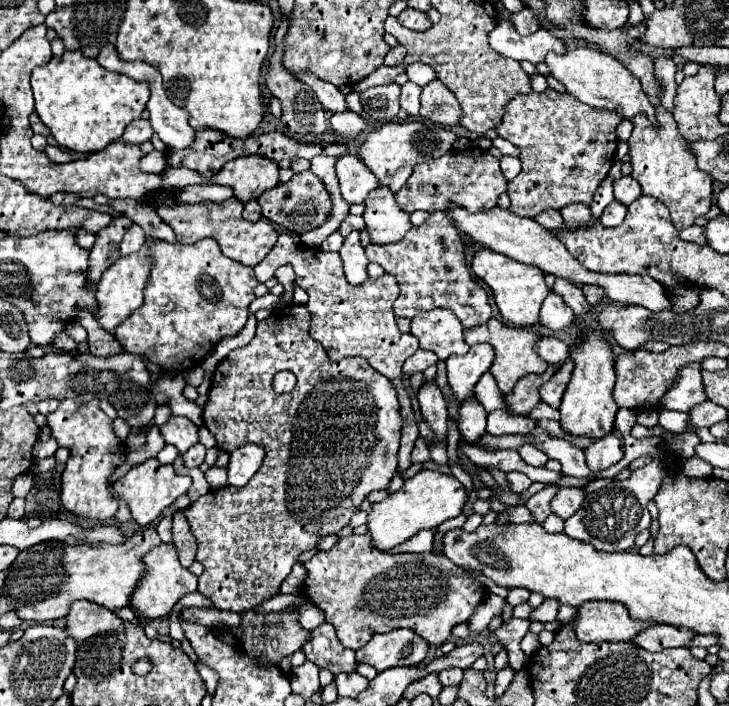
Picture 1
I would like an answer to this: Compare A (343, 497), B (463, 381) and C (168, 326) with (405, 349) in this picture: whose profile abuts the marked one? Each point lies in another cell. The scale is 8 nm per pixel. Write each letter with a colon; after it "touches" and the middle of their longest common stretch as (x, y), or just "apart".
A: touches (373, 369)
B: apart
C: touches (255, 274)

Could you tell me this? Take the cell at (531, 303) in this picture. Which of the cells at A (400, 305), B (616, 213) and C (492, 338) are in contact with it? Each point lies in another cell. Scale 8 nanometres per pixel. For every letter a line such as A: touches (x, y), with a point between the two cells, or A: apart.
A: touches (472, 273)
B: apart
C: touches (518, 326)

